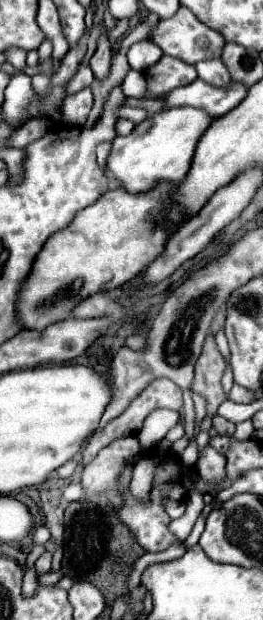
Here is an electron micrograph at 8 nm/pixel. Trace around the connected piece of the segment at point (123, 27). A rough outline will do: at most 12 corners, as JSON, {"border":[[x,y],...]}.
{"border":[[129,19],[117,20],[116,26],[108,32],[113,54],[117,40],[126,33]]}

